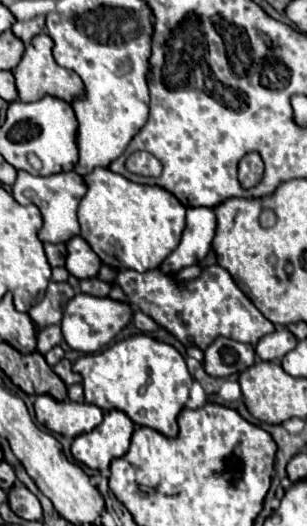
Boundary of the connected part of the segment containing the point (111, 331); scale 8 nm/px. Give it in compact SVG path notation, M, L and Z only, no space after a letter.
M79 292L65 306L63 320L61 320L63 338L73 350L81 350L81 352L87 352L87 354L97 352L99 348L109 344L127 324L133 322L133 312L135 312L135 308L129 302L113 300L109 296L99 298L99 296Z

